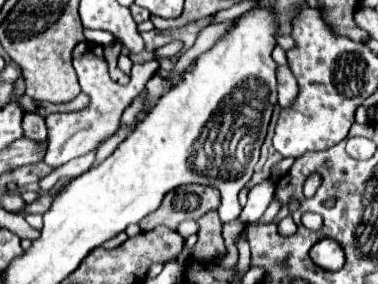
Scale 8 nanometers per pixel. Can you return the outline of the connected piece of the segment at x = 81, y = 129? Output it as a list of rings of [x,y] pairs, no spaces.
[[[81,41],[75,49],[73,49],[73,67],[77,71],[77,79],[81,85],[81,91],[85,95],[89,95],[89,105],[79,109],[79,111],[71,111],[71,113],[51,113],[47,115],[47,129],[49,129],[49,147],[47,147],[47,155],[45,155],[45,163],[51,167],[61,167],[67,161],[81,157],[89,151],[97,151],[97,147],[109,139],[111,135],[117,133],[119,123],[121,123],[121,115],[123,111],[133,103],[133,99],[145,91],[147,81],[157,73],[159,69],[159,61],[147,61],[141,65],[133,67],[131,79],[127,85],[119,85],[115,81],[111,81],[109,71],[107,71],[107,61],[103,55],[103,47],[91,41]]]

